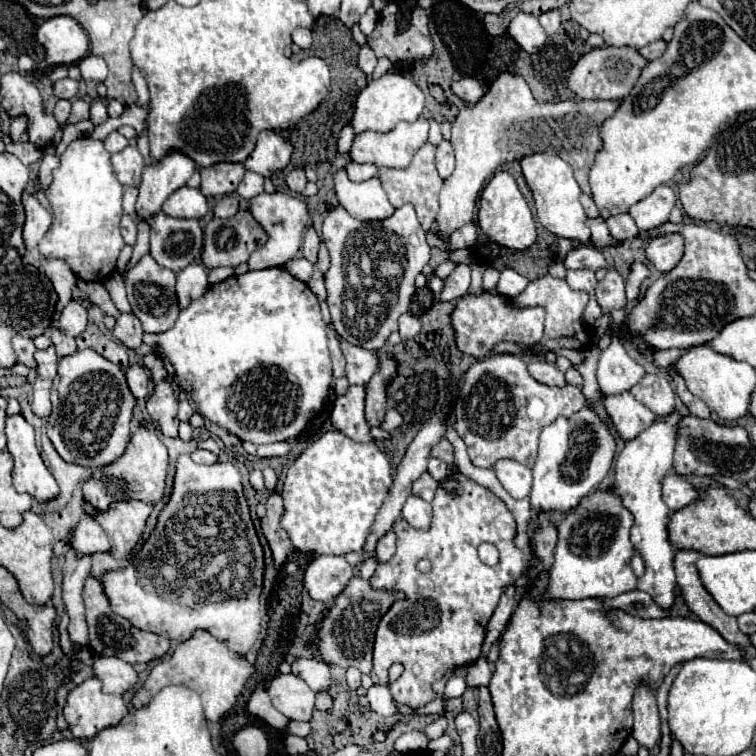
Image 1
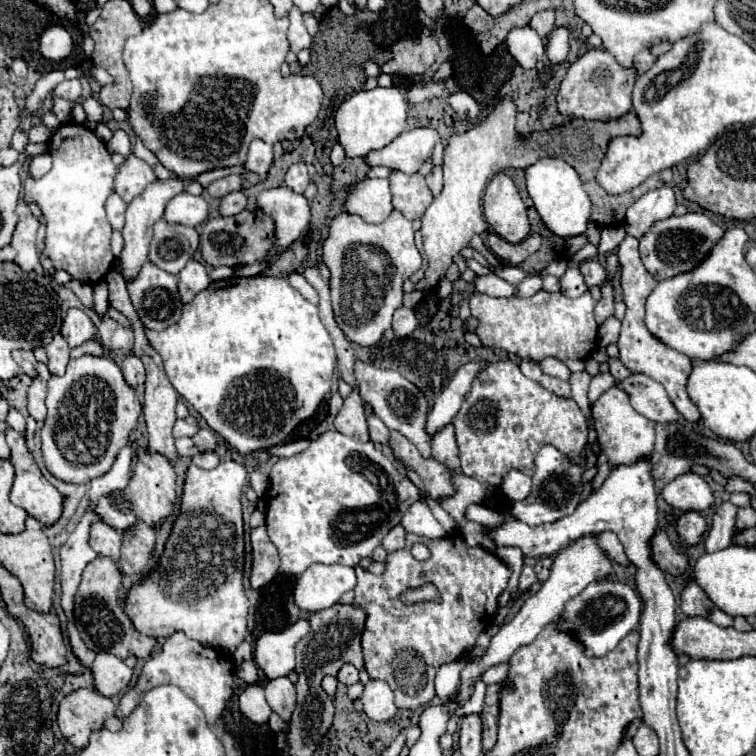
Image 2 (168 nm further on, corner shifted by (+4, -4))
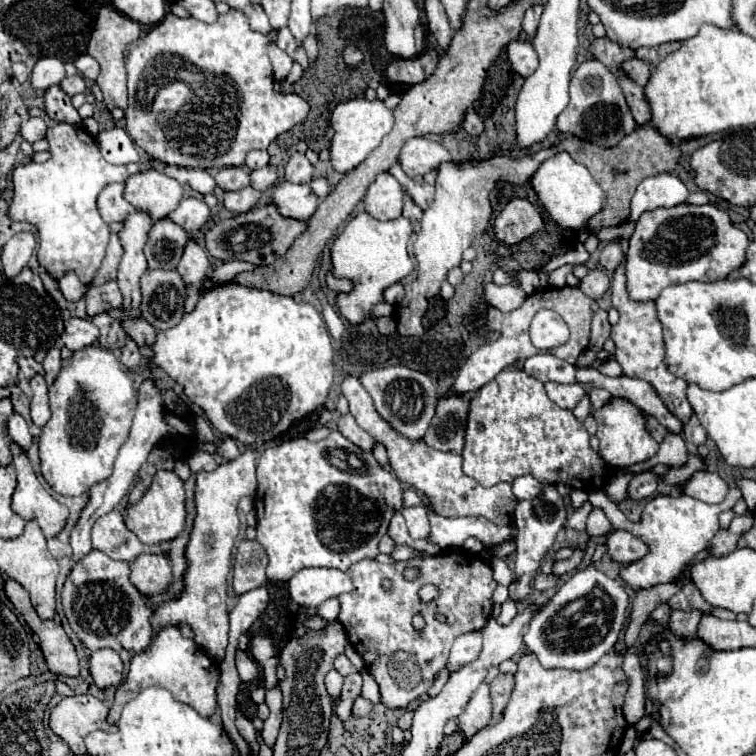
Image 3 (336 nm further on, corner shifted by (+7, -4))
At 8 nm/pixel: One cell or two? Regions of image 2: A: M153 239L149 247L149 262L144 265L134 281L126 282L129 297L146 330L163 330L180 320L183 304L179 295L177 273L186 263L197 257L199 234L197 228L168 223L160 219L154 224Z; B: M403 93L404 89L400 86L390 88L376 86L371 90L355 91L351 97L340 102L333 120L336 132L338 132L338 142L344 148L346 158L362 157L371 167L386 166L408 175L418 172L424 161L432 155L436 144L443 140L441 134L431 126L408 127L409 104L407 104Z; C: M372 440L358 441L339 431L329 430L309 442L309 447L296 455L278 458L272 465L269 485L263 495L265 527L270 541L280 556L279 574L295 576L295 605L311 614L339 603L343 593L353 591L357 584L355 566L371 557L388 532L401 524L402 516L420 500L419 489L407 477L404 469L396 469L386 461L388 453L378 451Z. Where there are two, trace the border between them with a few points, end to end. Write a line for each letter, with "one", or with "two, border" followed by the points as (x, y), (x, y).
A: two, border (149, 262), (153, 262), (167, 272), (176, 275)
B: two, border (408, 128), (400, 132), (383, 147), (371, 151), (365, 158)
C: two, border (352, 567), (336, 563), (315, 563), (311, 564), (296, 579)

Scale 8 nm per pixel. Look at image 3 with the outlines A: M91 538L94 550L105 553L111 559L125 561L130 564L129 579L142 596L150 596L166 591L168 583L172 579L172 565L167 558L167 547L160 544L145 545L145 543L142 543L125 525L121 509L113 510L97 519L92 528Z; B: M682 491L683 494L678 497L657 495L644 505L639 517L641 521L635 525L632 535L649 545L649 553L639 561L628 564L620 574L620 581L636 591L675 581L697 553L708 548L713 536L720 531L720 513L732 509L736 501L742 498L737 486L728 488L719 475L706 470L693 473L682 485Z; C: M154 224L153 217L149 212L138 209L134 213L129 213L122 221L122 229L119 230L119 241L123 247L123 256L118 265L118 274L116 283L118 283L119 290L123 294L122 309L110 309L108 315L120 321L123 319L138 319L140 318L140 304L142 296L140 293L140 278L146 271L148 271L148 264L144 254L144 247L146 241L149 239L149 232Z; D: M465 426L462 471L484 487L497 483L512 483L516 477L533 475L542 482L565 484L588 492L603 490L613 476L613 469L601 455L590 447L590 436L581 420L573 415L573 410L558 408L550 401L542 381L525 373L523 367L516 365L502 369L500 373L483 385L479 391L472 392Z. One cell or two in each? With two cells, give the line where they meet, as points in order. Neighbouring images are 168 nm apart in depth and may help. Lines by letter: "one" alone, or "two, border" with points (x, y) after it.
A: two, border (166, 555), (164, 553), (141, 552), (130, 564)
B: two, border (728, 488), (724, 499), (713, 504), (683, 494)
C: one
D: one

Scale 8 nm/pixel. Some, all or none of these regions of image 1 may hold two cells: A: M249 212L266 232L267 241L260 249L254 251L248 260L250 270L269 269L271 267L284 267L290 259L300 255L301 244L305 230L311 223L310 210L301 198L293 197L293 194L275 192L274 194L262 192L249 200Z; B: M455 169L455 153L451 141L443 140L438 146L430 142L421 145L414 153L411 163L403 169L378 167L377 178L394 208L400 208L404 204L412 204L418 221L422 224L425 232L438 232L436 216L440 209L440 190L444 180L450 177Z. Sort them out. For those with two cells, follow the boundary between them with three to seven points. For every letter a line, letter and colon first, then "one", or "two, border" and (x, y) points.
A: one
B: two, border (436, 146), (434, 154), (435, 166), (437, 173), (443, 180)

